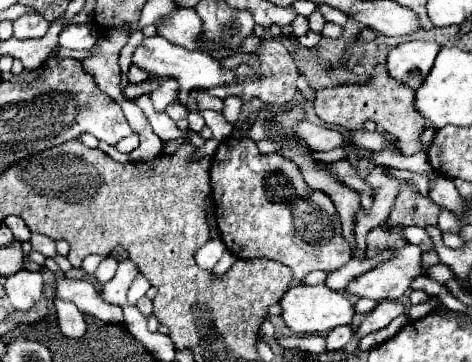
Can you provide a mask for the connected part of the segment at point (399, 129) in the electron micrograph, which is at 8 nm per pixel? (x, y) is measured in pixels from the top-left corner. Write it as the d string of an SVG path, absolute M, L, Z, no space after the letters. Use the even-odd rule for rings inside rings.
M379 66L375 68L373 80L365 86L335 86L319 90L313 106L317 116L325 124L343 126L347 130L359 130L367 120L373 120L377 126L381 126L381 130L385 130L391 138L397 140L405 156L411 156L423 148L419 138L425 130L425 120L423 116L419 116L419 112L415 112L415 92L409 86L403 86L397 80L393 80Z

